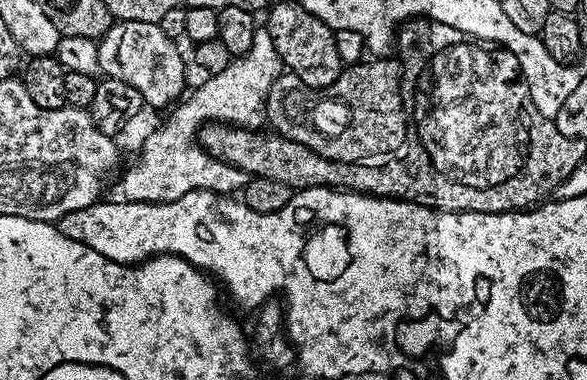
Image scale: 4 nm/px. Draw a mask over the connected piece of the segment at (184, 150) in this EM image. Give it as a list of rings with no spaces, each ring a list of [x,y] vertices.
[[[166,123],[141,145],[141,159],[121,177],[120,196],[135,203],[171,203],[191,191],[210,189],[226,195],[244,190],[247,175],[209,175],[209,163],[201,163],[205,150],[195,143],[195,134],[187,125]]]

